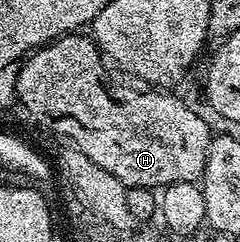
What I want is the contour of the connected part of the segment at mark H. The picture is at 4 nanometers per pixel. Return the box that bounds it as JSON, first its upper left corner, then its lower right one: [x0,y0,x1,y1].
[16,33,211,191]

